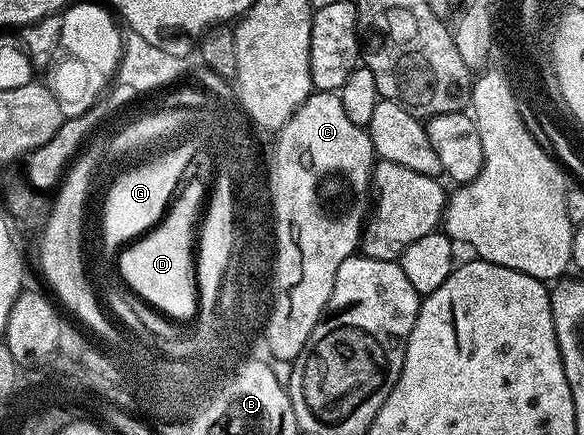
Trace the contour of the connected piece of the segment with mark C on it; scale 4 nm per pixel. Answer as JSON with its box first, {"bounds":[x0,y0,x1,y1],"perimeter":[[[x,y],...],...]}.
{"bounds":[264,90,375,361],"perimeter":[[[314,90],[303,101],[303,105],[299,105],[299,109],[295,109],[295,113],[286,123],[281,126],[280,131],[276,132],[277,148],[271,155],[271,161],[277,167],[274,171],[274,190],[276,191],[278,219],[280,219],[280,263],[277,264],[277,281],[276,296],[277,305],[274,312],[269,312],[268,318],[264,320],[265,326],[265,343],[269,346],[269,351],[275,358],[281,359],[277,361],[292,361],[296,359],[298,353],[303,349],[303,345],[307,345],[307,337],[311,337],[311,333],[315,329],[315,325],[321,322],[325,307],[329,303],[331,297],[331,289],[335,285],[335,273],[339,273],[339,265],[343,265],[343,261],[354,254],[359,247],[359,238],[363,230],[363,214],[361,215],[361,194],[367,191],[367,183],[361,178],[368,176],[375,162],[375,152],[373,143],[369,140],[368,130],[359,125],[355,125],[355,121],[347,118],[347,113],[343,113],[343,105],[341,104],[340,94],[332,91]]]}

